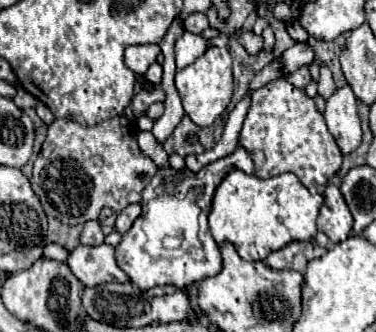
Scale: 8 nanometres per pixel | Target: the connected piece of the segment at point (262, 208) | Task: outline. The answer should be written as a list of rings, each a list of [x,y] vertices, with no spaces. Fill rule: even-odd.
[[[231,170],[215,190],[209,228],[217,244],[231,242],[243,260],[265,260],[273,250],[293,240],[313,240],[323,194],[309,192],[295,174],[261,180],[241,170]]]

